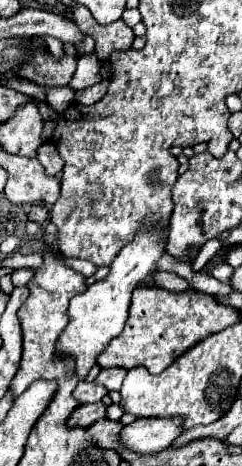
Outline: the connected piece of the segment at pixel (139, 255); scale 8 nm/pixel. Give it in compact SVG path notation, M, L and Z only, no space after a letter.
M142 227L136 239L116 255L116 259L110 265L110 275L104 281L96 281L84 293L78 293L70 301L68 307L70 323L58 339L58 351L62 355L72 355L76 359L76 375L80 381L84 381L88 371L96 365L98 353L104 351L104 347L124 329L132 291L142 285L142 279L146 275L154 273L156 261L166 253L164 251L166 237L168 237L166 227L164 229Z

